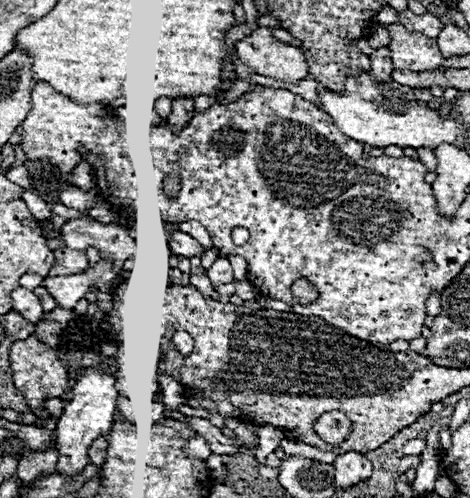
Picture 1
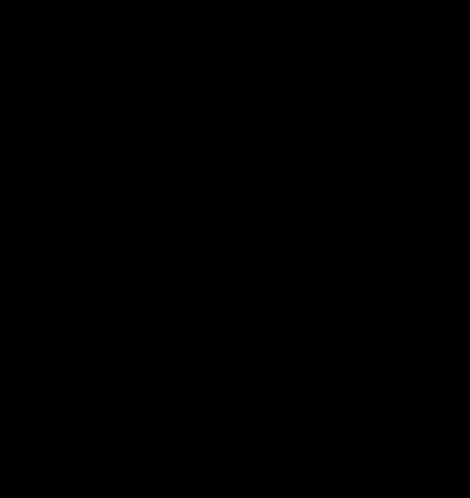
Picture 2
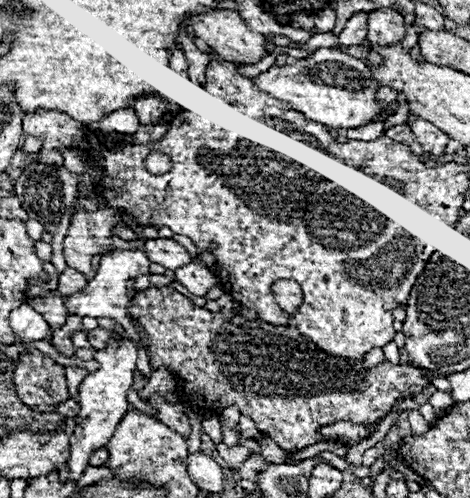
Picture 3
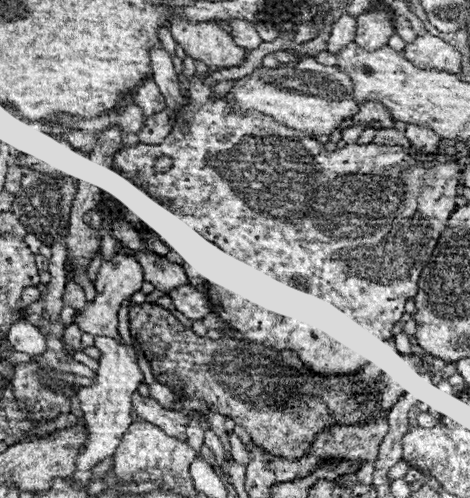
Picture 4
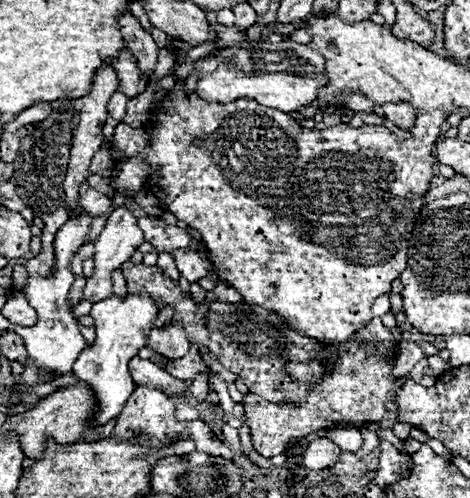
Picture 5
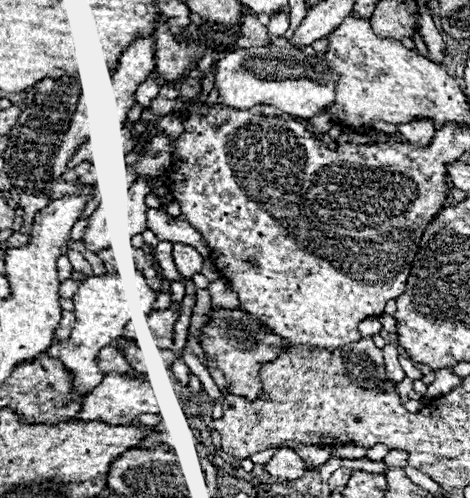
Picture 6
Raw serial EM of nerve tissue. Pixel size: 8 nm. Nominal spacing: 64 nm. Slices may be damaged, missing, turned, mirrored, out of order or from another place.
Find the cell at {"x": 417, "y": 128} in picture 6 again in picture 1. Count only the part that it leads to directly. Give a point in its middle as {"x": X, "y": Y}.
{"x": 455, "y": 174}

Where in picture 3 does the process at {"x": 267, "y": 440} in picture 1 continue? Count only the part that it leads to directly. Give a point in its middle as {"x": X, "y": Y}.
{"x": 248, "y": 428}

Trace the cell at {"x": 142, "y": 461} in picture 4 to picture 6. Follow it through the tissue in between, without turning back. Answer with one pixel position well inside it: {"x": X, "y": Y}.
{"x": 119, "y": 399}

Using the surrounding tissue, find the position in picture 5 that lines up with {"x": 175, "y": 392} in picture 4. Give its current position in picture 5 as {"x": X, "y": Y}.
{"x": 175, "y": 356}

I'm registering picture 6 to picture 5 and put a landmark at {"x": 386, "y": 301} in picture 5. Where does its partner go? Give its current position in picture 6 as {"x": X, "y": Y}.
{"x": 380, "y": 321}

